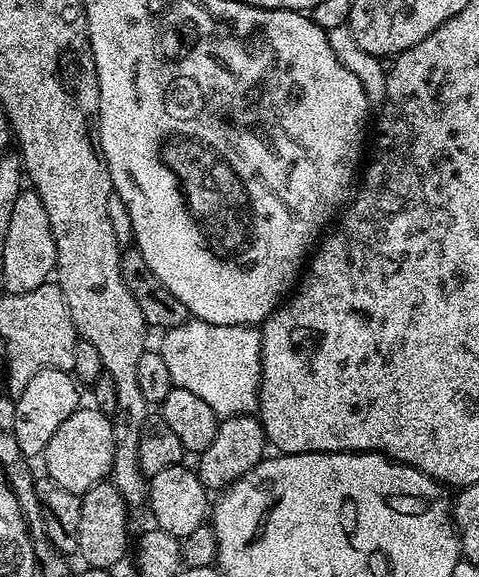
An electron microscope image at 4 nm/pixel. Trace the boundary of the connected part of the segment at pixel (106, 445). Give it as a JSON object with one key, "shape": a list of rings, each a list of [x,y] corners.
{"shape":[[[94,408],[75,410],[73,416],[69,416],[69,420],[65,420],[57,432],[53,432],[53,440],[49,440],[47,451],[41,456],[41,462],[47,465],[46,477],[80,496],[110,475],[114,459],[115,441],[111,419]]]}

